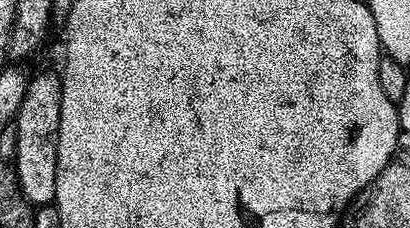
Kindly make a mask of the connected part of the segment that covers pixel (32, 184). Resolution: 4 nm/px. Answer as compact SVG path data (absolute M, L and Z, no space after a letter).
M56 73L41 74L25 85L25 97L17 107L17 172L18 189L33 206L52 205L56 194L57 155L59 154L59 110L61 109L61 77Z

